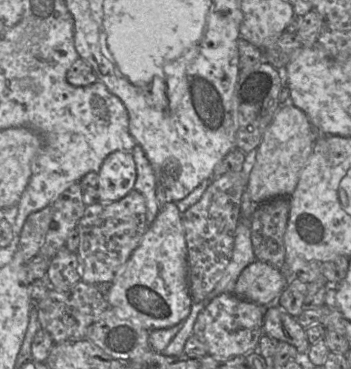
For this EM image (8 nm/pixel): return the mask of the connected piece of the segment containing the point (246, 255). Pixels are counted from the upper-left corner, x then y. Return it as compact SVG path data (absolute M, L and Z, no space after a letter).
M241 218L235 232L234 248L231 260L225 269L223 277L206 300L221 293L235 293L235 287L241 272L257 258L251 241L251 219Z

